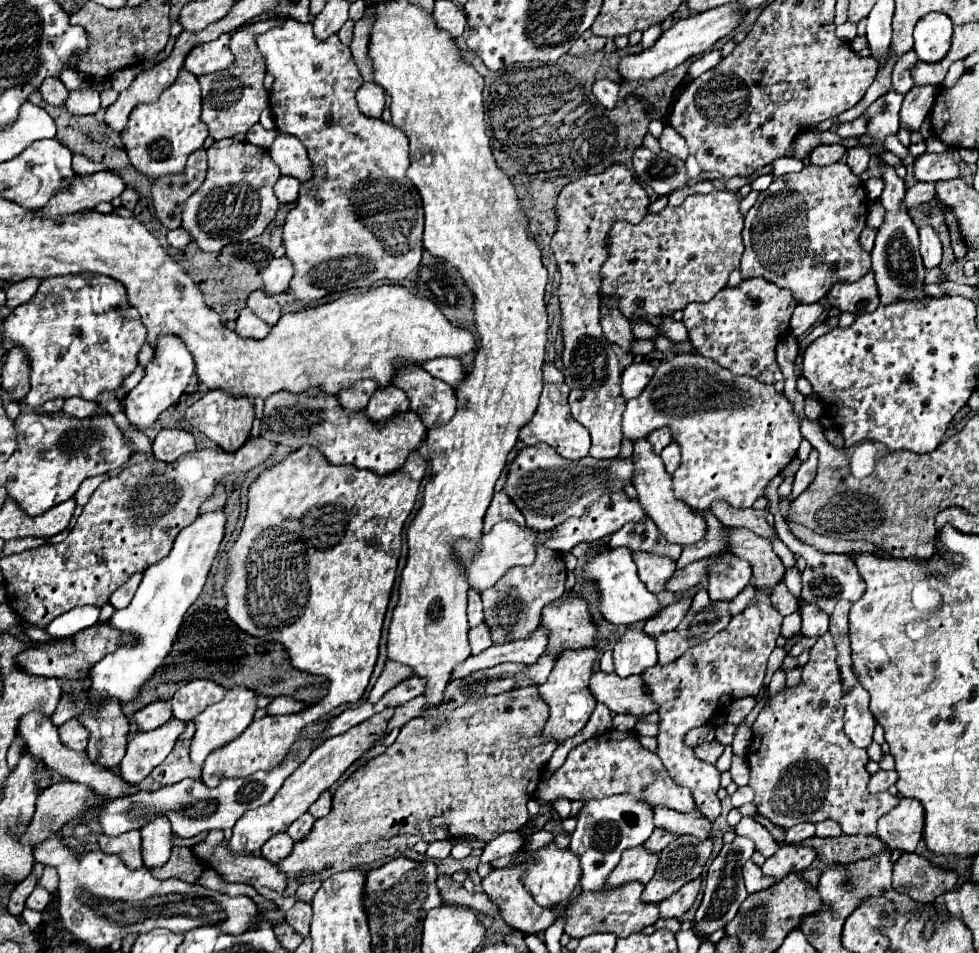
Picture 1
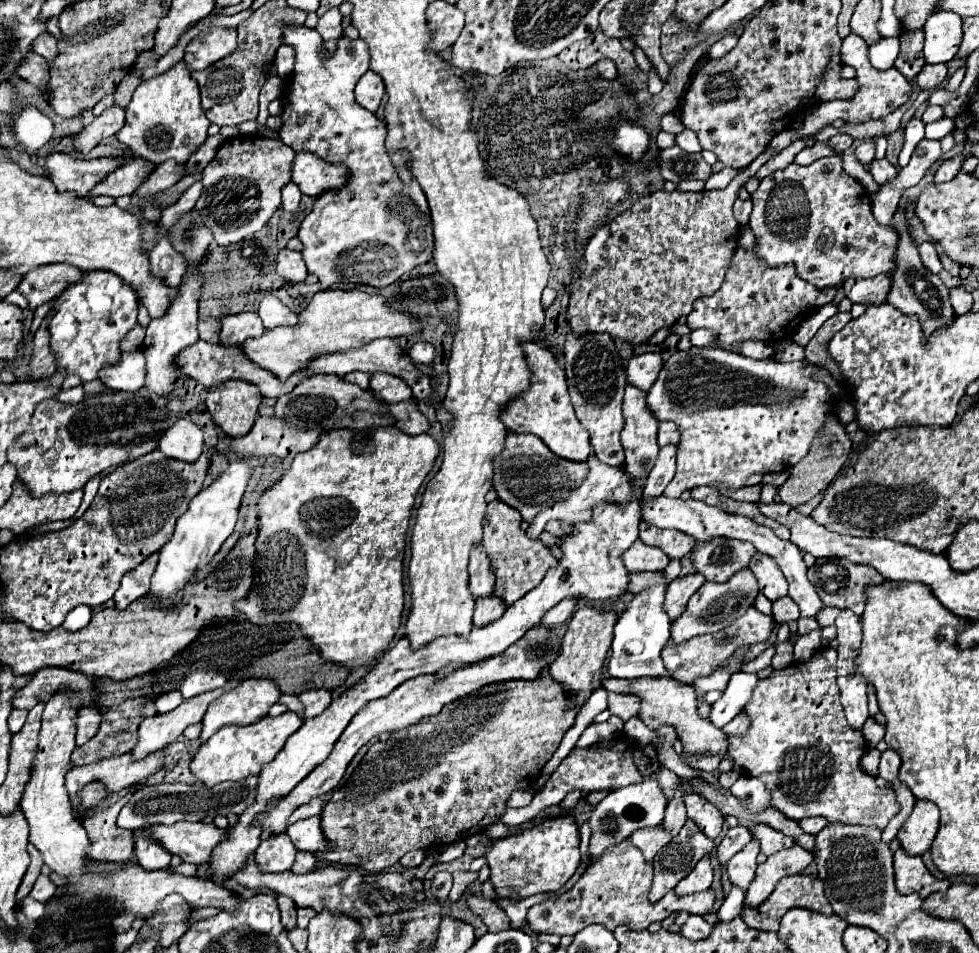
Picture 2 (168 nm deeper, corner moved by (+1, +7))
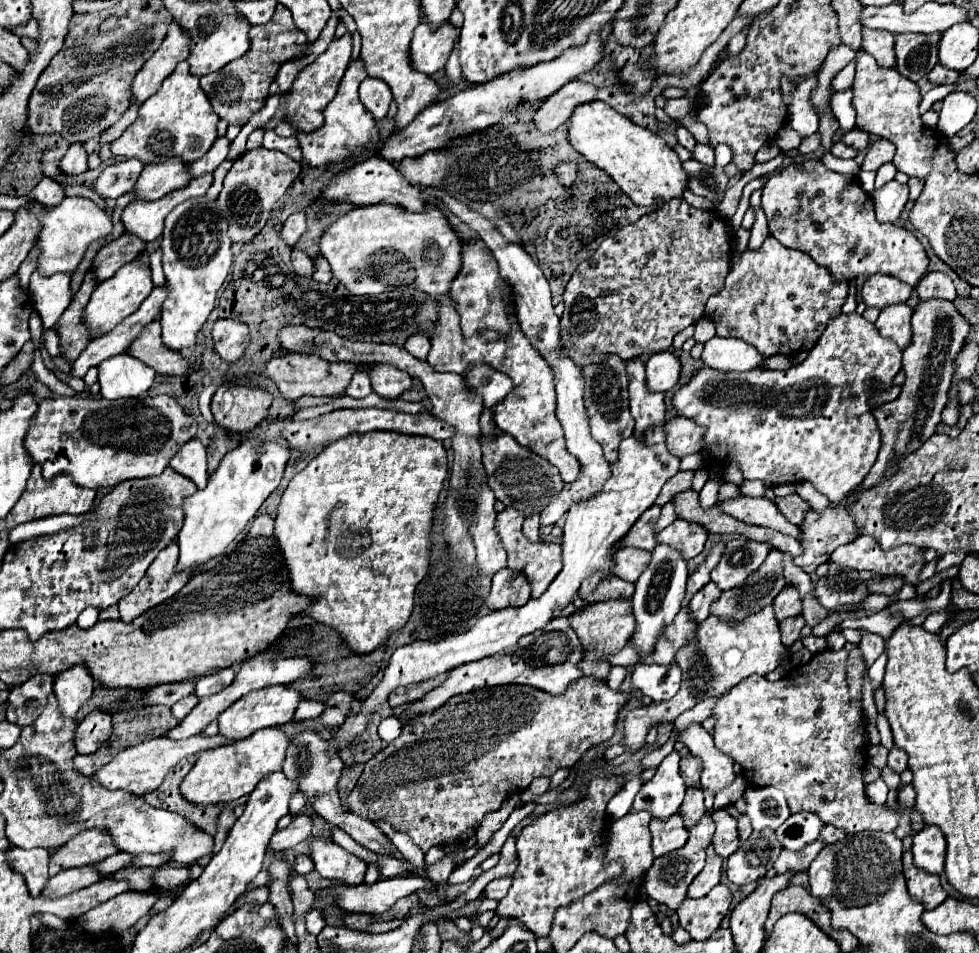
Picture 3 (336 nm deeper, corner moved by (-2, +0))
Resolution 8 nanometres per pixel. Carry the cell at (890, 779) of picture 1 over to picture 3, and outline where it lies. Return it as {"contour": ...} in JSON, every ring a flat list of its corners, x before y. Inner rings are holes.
{"contour":[[893,747,889,751,889,761,887,761,887,767,891,767,895,773,903,773,907,769,907,753]]}

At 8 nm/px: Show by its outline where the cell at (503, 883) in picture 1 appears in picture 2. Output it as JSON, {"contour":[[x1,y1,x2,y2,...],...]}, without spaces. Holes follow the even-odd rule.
{"contour":[[624,840,622,844,614,844,604,850,604,854,588,866,588,870,580,876,580,880,562,896,550,898,542,904,536,904,528,910,526,922,534,934,558,934,558,936,574,936,588,924,602,924,608,930,614,930,620,924,628,924,630,928,644,930,652,922,662,922,674,912,686,910,694,916,704,916,714,906,714,890,708,888,704,892,694,892,684,898,668,892,660,902,652,904,648,900,648,888,652,882,652,866,644,860,642,852]]}

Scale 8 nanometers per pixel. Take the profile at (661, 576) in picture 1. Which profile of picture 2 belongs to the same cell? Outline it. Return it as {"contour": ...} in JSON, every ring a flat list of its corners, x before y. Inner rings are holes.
{"contour":[[636,540,622,554,622,560,628,572,646,572,646,570,660,572,670,558,658,546,650,546,650,544,644,544,642,540]]}

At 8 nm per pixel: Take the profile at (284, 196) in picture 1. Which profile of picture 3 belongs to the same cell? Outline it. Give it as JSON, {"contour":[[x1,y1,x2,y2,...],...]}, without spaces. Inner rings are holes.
{"contour":[[295,211,289,215,289,219,283,225,283,239,285,243,291,247,299,241,299,237,305,233,305,213,303,211]]}

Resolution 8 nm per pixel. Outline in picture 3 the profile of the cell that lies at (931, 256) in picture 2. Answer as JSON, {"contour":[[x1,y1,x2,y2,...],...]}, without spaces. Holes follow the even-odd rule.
{"contour":[[931,271,927,273,919,285,917,285,917,297,919,299,931,299,931,297,939,297,939,299,955,299,955,285,953,281,939,271]]}

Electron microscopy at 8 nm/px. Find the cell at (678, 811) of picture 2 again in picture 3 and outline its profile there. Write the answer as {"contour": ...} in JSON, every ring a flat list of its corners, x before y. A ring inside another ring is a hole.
{"contour":[[689,787,683,805,679,807,679,815,683,817,683,823,687,829,691,829,703,815,705,815,705,805,703,805,703,791]]}

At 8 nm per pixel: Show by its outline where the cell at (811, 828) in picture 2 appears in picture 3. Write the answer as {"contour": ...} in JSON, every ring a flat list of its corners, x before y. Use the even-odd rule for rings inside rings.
{"contour":[[823,825,823,829,819,831,819,839,823,843,835,843,835,841,839,841,843,837,845,837,845,833,841,829,837,829,837,827,831,827,831,825]]}

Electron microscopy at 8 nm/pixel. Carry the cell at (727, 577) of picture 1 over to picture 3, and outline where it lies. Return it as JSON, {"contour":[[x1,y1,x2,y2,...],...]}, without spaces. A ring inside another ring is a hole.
{"contour":[[743,535,727,541,721,561,711,571,711,581,723,591,741,585,765,561,769,549,767,543,755,543]]}

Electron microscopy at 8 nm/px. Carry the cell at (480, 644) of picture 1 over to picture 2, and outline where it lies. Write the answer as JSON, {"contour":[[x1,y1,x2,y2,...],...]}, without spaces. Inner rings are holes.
{"contour":[[498,596,480,598,476,600,476,608,474,608,474,624,488,624,492,620,498,620,502,612,506,612,506,608,508,606]]}

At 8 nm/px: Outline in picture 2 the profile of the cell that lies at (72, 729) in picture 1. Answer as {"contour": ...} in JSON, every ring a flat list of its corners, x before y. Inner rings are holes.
{"contour":[[82,708,76,718,76,744,84,746,100,728,102,712,100,708]]}

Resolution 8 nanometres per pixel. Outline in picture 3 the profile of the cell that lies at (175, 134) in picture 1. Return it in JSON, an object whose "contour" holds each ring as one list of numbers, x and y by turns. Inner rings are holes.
{"contour":[[183,61,177,69,161,83,159,93,151,95,139,107,139,115,125,133,111,143,111,153,117,157,135,157,141,163,163,163,171,157,183,159,183,163,193,163,207,153,207,147,217,139,217,123,207,95,199,87,199,77,189,73,189,63]]}

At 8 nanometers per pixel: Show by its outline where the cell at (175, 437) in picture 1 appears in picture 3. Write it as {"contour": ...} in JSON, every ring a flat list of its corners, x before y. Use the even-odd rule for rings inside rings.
{"contour":[[189,439,169,463,177,473,189,477,199,489,207,485,207,449,199,439]]}

